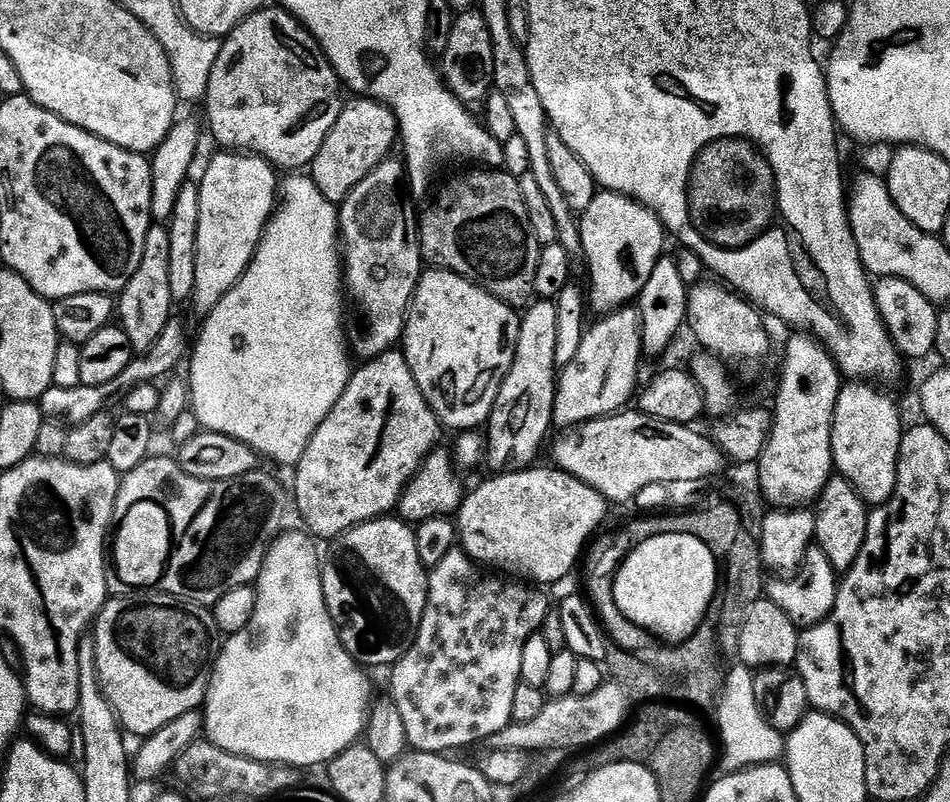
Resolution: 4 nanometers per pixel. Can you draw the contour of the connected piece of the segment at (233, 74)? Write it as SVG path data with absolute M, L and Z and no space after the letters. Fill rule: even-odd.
M265 6L259 12L253 12L251 16L247 16L223 41L218 54L218 62L214 62L214 70L210 74L210 86L208 87L206 97L208 124L212 127L212 136L220 143L219 147L221 149L243 150L248 154L263 156L269 164L280 170L283 170L283 168L292 168L288 170L304 170L311 165L312 160L318 154L318 150L322 150L322 142L326 142L334 122L338 122L338 114L345 105L345 101L343 99L340 100L340 92L342 93L342 81L336 75L335 70L332 69L332 64L329 62L328 57L324 55L324 47L313 38L311 30L304 27L287 8L283 6L277 6L277 8Z

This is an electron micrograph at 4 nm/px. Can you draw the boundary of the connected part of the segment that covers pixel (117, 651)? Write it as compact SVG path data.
M153 595L153 600L144 600L148 598L124 598L128 600L109 599L104 605L100 615L94 621L94 647L96 650L96 673L100 679L100 685L104 691L104 696L110 702L110 706L116 712L116 719L120 721L121 729L125 733L147 738L153 736L162 726L174 722L174 718L182 718L182 714L197 711L208 699L208 688L212 684L212 674L216 667L216 657L218 655L218 640L216 644L216 634L218 627L213 613L208 610L201 610L197 605L186 604L182 600L175 600L172 596Z

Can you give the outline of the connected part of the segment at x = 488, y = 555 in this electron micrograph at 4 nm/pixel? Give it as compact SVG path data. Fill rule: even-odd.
M555 466L540 467L496 474L491 477L493 480L478 485L473 492L471 489L465 495L458 513L458 544L477 565L493 564L496 568L509 568L513 572L511 575L521 581L548 586L544 584L558 583L575 566L580 551L582 556L586 545L597 535L596 527L603 522L610 504L602 494L598 494L598 490L586 486L586 482Z

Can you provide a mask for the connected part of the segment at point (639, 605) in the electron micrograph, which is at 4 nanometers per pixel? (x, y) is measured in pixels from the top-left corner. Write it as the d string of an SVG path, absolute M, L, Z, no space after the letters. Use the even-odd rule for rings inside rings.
M687 530L667 532L661 536L653 534L635 545L625 555L624 563L616 571L614 598L618 602L618 610L622 610L622 614L630 618L632 624L643 628L653 637L661 636L664 640L687 642L699 632L700 625L705 623L707 616L704 615L716 596L716 563L716 553L710 551L696 536L691 536Z

